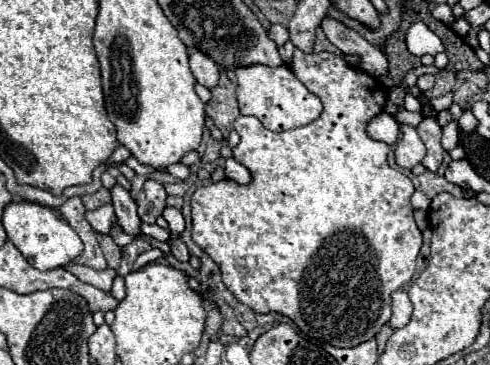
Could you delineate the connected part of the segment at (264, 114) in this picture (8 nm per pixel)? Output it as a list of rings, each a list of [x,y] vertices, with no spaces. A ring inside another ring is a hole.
[[[261,64],[239,66],[235,68],[235,78],[237,78],[237,100],[241,114],[259,118],[259,122],[271,132],[285,132],[291,128],[305,126],[315,118],[319,118],[323,110],[321,100],[315,94],[311,94],[285,66],[279,68],[269,68]]]

